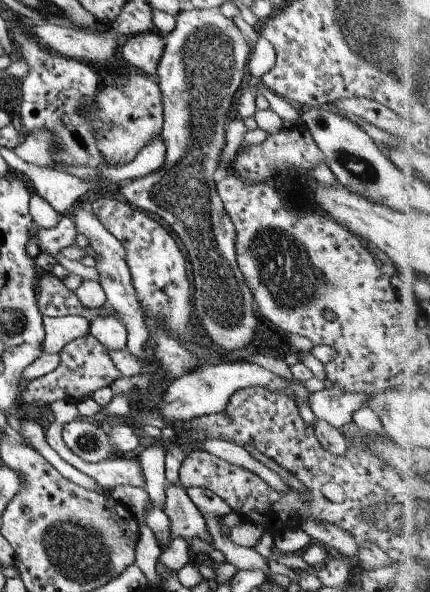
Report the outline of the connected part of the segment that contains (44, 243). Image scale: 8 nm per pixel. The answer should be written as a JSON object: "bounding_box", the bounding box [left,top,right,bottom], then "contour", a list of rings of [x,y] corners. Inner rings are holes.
{"bounding_box":[34,216,77,255],"contour":[[[59,216],[58,222],[53,228],[34,227],[36,228],[34,232],[36,247],[50,255],[60,252],[62,248],[73,245],[75,235],[77,235],[74,220],[65,216]]]}

